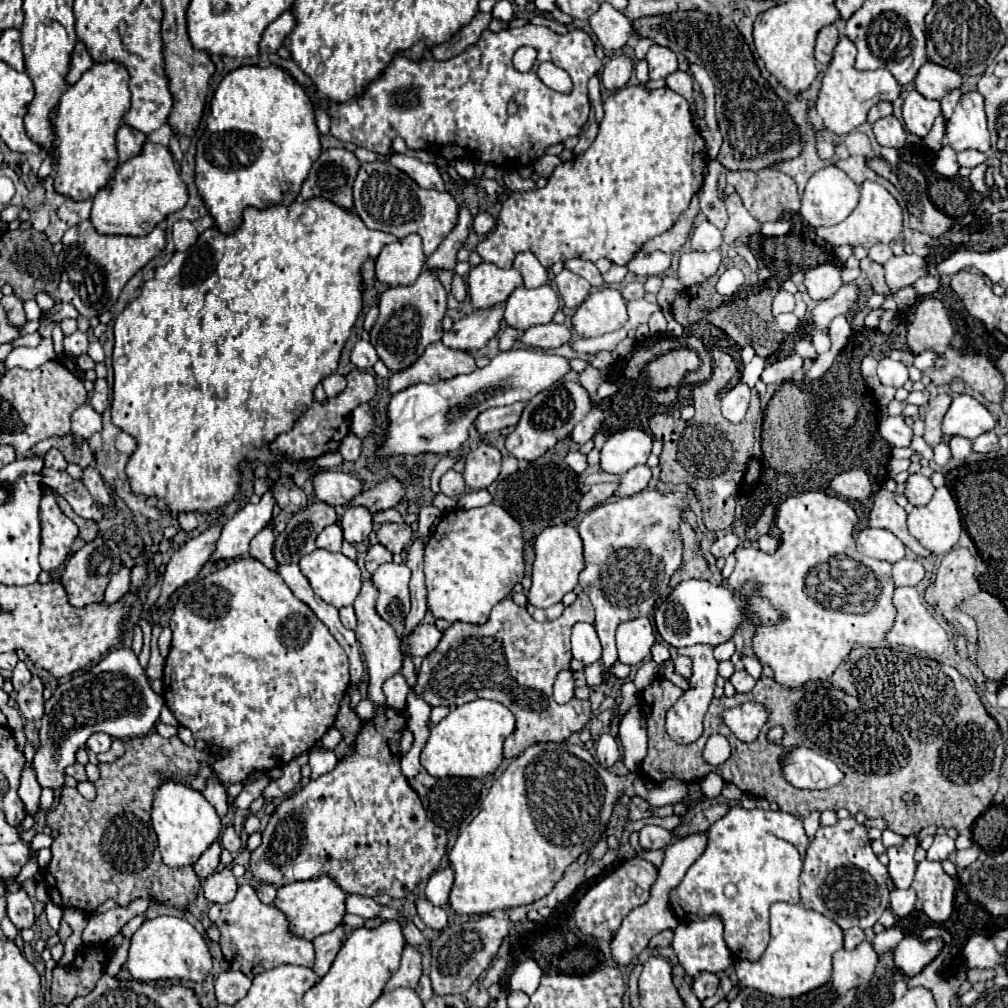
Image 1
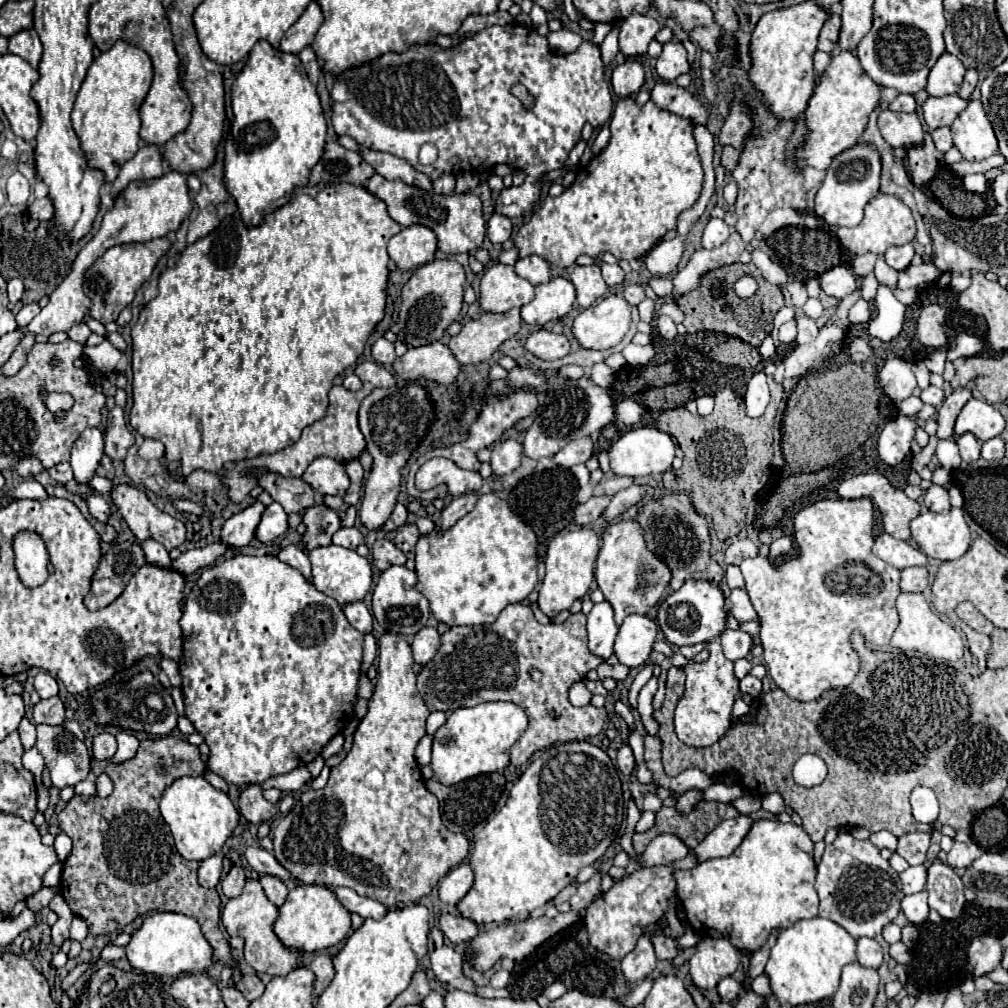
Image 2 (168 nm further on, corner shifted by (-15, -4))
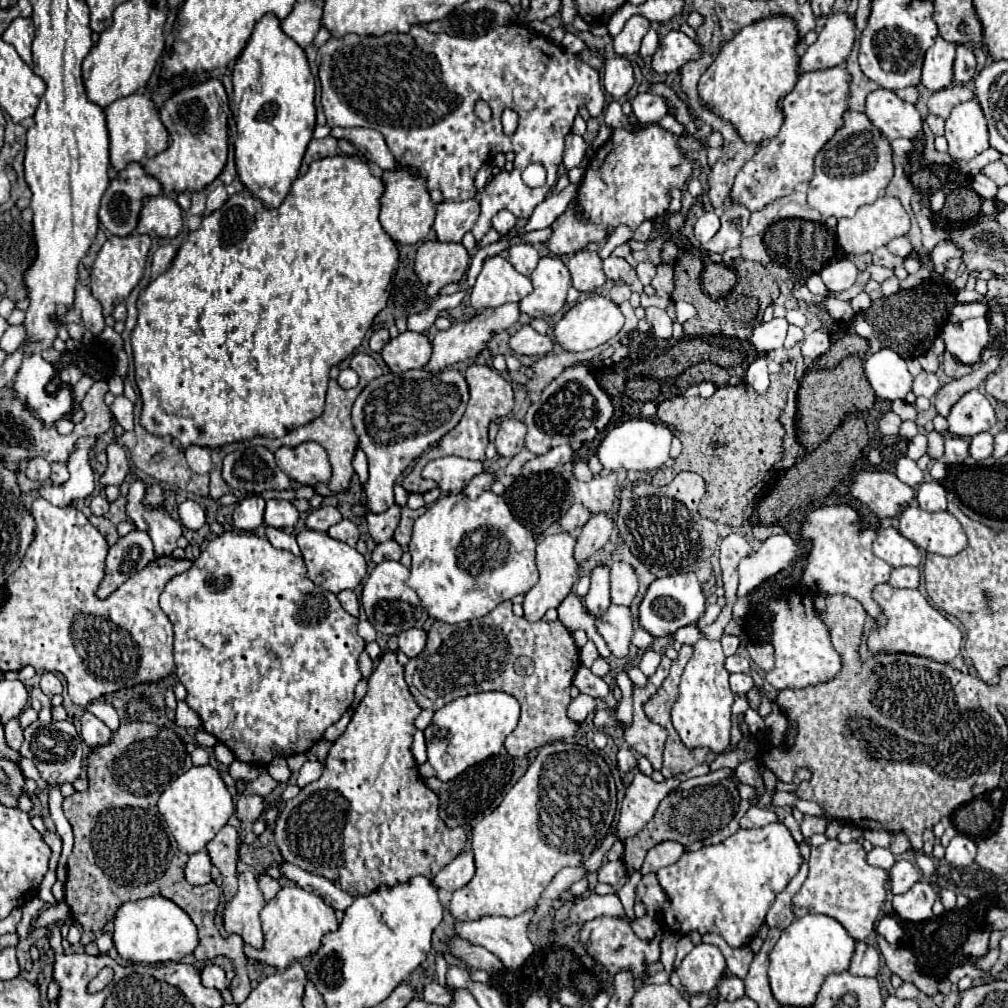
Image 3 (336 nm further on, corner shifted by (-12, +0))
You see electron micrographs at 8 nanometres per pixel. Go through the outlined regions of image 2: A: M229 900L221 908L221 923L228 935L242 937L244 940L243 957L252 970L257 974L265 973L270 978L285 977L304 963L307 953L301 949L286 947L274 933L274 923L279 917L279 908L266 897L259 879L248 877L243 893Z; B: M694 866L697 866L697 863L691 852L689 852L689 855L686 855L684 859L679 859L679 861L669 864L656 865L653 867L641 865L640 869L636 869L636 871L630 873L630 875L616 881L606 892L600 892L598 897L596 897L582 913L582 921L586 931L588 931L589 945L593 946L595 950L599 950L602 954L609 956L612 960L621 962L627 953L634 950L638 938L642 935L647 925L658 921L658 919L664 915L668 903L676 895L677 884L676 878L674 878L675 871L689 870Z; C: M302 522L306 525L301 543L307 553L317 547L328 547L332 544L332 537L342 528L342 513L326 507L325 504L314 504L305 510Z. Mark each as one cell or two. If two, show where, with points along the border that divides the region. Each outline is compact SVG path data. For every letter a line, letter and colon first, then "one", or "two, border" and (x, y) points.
A: one
B: one
C: one

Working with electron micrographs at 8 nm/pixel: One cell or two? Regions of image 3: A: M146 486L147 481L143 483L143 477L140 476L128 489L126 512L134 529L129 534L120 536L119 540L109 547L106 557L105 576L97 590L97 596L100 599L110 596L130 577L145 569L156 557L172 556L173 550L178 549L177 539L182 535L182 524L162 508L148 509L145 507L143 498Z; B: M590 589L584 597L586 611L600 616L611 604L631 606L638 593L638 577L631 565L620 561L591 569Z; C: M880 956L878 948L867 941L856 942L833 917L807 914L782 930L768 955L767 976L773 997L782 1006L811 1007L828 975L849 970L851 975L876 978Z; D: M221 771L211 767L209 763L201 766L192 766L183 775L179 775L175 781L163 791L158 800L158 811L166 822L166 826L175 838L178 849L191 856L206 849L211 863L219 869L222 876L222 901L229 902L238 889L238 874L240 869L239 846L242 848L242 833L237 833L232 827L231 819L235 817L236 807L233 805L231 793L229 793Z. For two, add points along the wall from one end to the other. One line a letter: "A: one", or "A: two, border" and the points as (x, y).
A: two, border (134, 528), (142, 530), (149, 537), (156, 556)
B: two, border (610, 567), (609, 597), (612, 603)
C: two, border (856, 942), (852, 956), (848, 969)
D: two, border (230, 823), (225, 824), (206, 843), (206, 848)

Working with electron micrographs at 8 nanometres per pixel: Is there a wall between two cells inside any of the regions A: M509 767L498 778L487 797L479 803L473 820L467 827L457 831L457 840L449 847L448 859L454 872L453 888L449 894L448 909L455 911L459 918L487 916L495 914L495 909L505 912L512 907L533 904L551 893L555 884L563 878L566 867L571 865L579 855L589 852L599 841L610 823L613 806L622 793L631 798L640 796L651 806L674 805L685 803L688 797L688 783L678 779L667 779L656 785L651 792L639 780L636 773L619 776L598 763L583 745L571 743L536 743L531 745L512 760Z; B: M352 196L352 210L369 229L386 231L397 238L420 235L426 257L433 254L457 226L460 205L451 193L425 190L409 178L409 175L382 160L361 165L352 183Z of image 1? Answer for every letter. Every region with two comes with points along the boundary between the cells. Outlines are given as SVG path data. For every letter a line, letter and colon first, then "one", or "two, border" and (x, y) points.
A: one
B: one

